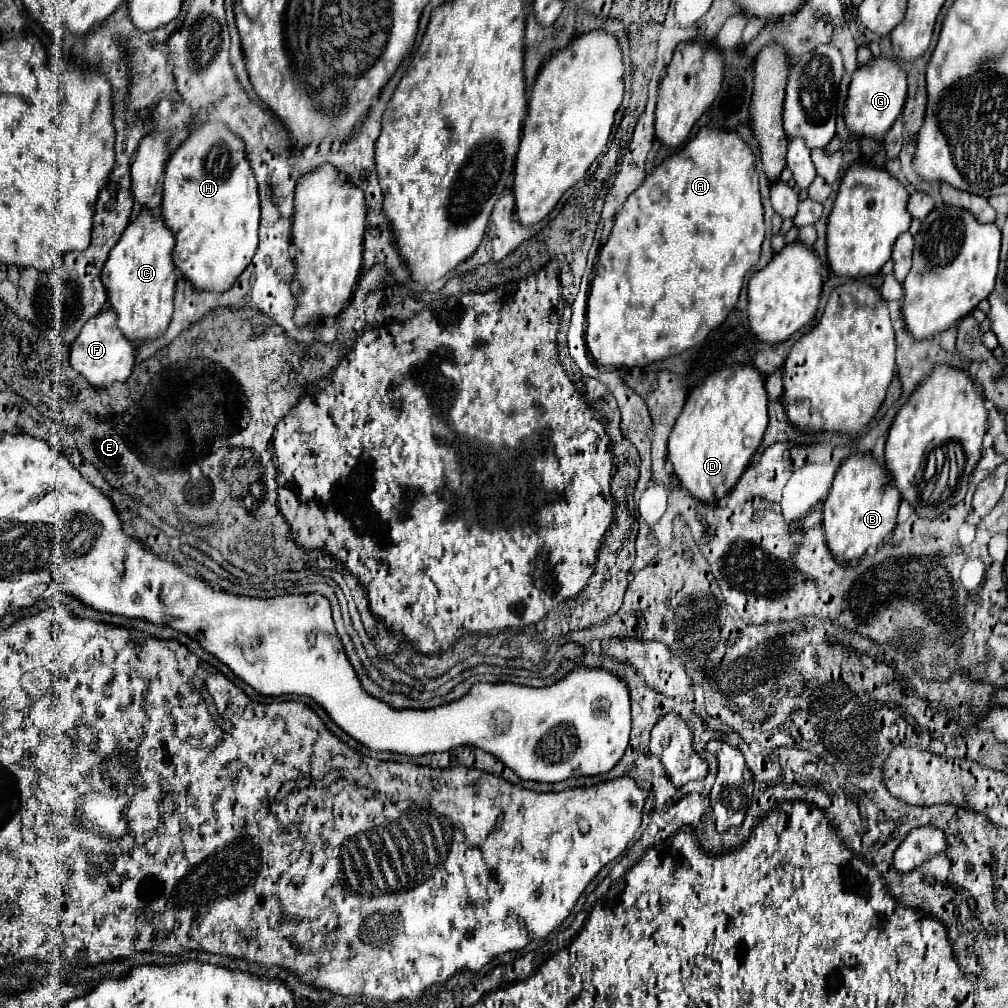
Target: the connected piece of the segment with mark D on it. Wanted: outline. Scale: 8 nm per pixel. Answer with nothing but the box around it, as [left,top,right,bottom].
[669,367,767,503]

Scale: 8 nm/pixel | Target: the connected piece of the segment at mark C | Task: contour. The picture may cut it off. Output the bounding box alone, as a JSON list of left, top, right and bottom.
[101,211,175,341]

